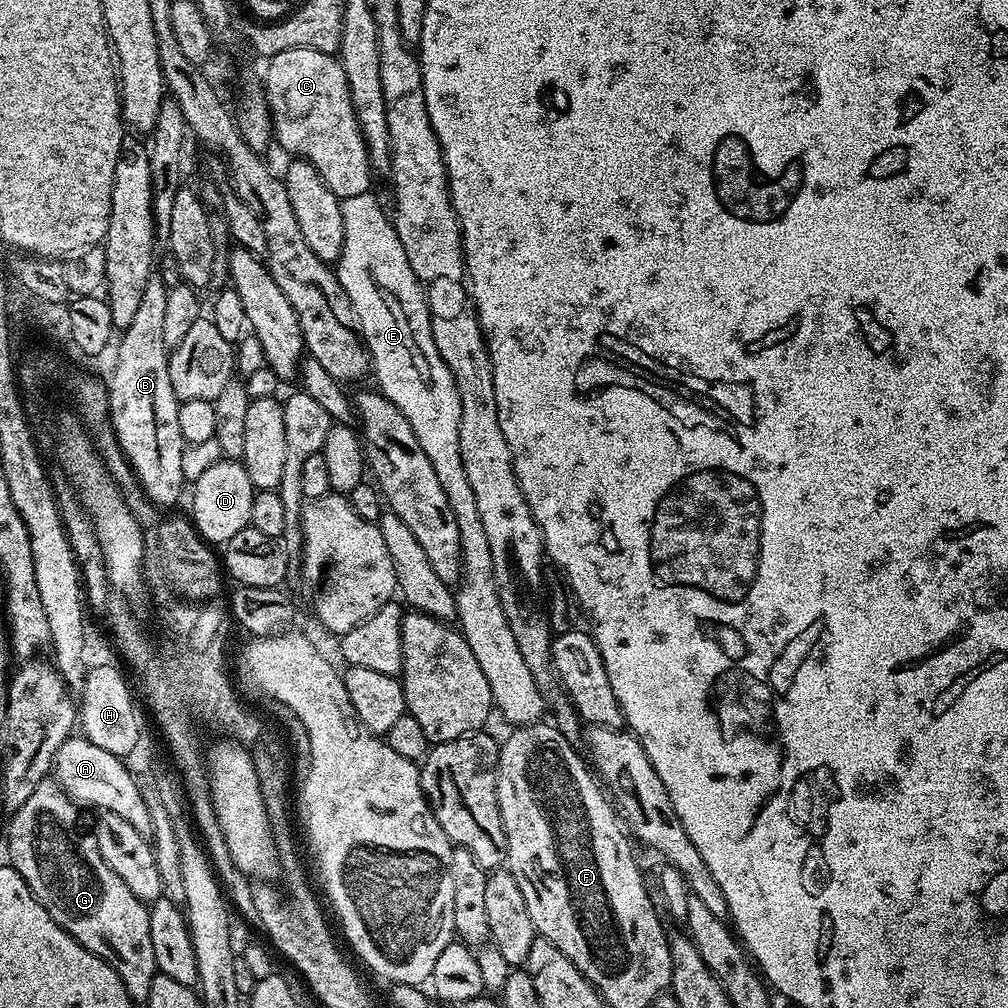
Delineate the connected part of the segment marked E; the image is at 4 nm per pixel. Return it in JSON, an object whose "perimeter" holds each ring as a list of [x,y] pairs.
{"perimeter":[[[366,191],[362,194],[354,194],[354,198],[346,198],[340,201],[342,229],[345,230],[345,238],[342,242],[338,267],[335,269],[336,277],[342,282],[342,290],[346,290],[346,294],[354,306],[356,321],[360,323],[360,335],[364,343],[367,344],[368,352],[372,356],[372,372],[374,373],[374,377],[376,376],[377,382],[380,383],[377,384],[379,391],[384,393],[387,400],[394,402],[394,406],[398,406],[398,410],[402,410],[402,414],[406,414],[406,418],[414,430],[414,438],[418,438],[419,444],[422,445],[422,450],[426,450],[426,458],[430,458],[430,466],[434,466],[434,474],[438,474],[438,482],[442,482],[442,490],[446,490],[446,502],[450,502],[450,510],[454,510],[454,522],[458,522],[458,538],[460,539],[460,582],[454,592],[456,597],[456,620],[458,621],[459,631],[463,632],[470,650],[474,650],[474,658],[478,658],[478,666],[482,666],[482,674],[486,674],[486,682],[490,682],[492,699],[498,712],[501,712],[509,720],[509,725],[534,724],[543,717],[540,716],[543,712],[545,715],[546,701],[544,695],[541,694],[534,682],[534,674],[530,674],[530,669],[526,666],[525,659],[522,658],[522,650],[518,650],[518,642],[514,638],[514,630],[510,630],[508,615],[502,610],[502,602],[500,601],[498,586],[494,578],[494,557],[490,554],[490,541],[486,538],[486,529],[482,526],[482,514],[478,514],[478,501],[474,499],[474,490],[470,486],[470,482],[466,479],[466,469],[462,467],[462,450],[458,446],[458,422],[462,418],[462,402],[458,398],[458,386],[454,382],[454,378],[450,374],[446,362],[442,362],[442,354],[438,354],[438,346],[434,346],[434,334],[430,330],[432,319],[428,313],[428,300],[424,296],[424,285],[420,283],[420,279],[414,274],[414,270],[410,270],[410,261],[406,258],[406,250],[402,250],[402,242],[396,233],[396,226],[393,219],[389,216],[389,213],[388,216],[384,213],[383,208],[372,195],[371,191]]]}

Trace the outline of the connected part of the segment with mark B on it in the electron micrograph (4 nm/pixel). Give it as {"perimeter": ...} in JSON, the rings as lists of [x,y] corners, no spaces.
{"perimeter":[[[153,268],[146,280],[146,287],[142,292],[137,313],[134,314],[130,326],[123,329],[122,338],[115,345],[115,348],[117,347],[116,360],[112,376],[108,378],[109,412],[119,445],[139,487],[142,486],[150,501],[160,506],[174,505],[179,500],[183,488],[186,488],[186,481],[182,474],[182,454],[186,445],[178,421],[178,410],[181,403],[171,385],[168,364],[169,349],[163,341],[163,321],[168,291],[160,270]]]}

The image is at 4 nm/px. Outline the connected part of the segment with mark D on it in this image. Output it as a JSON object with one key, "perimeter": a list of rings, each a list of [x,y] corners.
{"perimeter":[[[221,458],[208,467],[191,485],[192,488],[192,520],[194,530],[209,545],[223,546],[228,543],[238,530],[250,525],[250,502],[254,502],[256,492],[250,482],[250,474],[246,474],[240,460]]]}

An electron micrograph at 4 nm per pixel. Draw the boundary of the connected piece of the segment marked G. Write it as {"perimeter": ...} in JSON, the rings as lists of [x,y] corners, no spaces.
{"perimeter":[[[49,778],[44,780],[38,790],[34,790],[34,794],[30,794],[30,799],[25,805],[20,807],[16,812],[11,813],[12,821],[8,824],[8,860],[7,863],[16,869],[18,874],[22,874],[22,878],[30,886],[30,890],[38,898],[38,902],[46,910],[46,914],[50,914],[50,918],[54,918],[54,922],[58,922],[60,928],[66,929],[73,938],[82,946],[86,946],[86,950],[90,950],[95,956],[101,956],[105,962],[116,971],[118,978],[122,978],[122,982],[126,986],[126,990],[130,994],[130,998],[137,1002],[147,1001],[150,994],[150,986],[152,980],[158,975],[158,969],[154,962],[154,946],[150,942],[150,914],[148,913],[149,905],[145,901],[134,898],[134,894],[130,894],[126,882],[122,882],[122,878],[118,878],[118,874],[114,874],[114,870],[110,870],[110,866],[106,866],[106,862],[100,860],[100,855],[95,850],[88,850],[84,860],[72,860],[72,840],[68,835],[72,832],[72,808],[70,797],[65,794],[64,789],[56,783],[55,779]]]}

